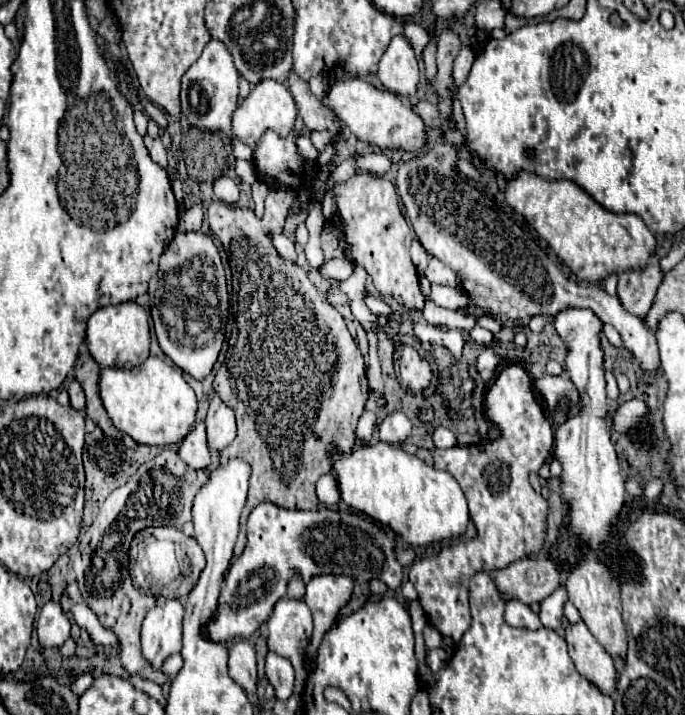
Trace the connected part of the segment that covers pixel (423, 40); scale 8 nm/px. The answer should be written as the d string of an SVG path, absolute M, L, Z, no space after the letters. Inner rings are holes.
M411 21L405 25L404 35L410 40L416 58L421 59L423 49L429 42L428 31L417 22Z

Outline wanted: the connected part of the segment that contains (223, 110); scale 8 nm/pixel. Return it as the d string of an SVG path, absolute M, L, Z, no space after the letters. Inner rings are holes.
M211 39L203 49L203 55L189 67L181 85L181 107L187 121L199 129L231 133L231 115L237 107L237 81L239 73L233 63L233 55L219 39Z

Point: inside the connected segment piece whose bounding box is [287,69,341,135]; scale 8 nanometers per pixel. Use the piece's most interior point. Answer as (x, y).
(316, 116)

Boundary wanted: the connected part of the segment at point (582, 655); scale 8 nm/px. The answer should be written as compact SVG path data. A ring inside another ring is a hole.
M583 621L569 623L565 629L569 657L577 671L589 679L597 689L609 693L617 683L617 671L611 655L599 645Z

